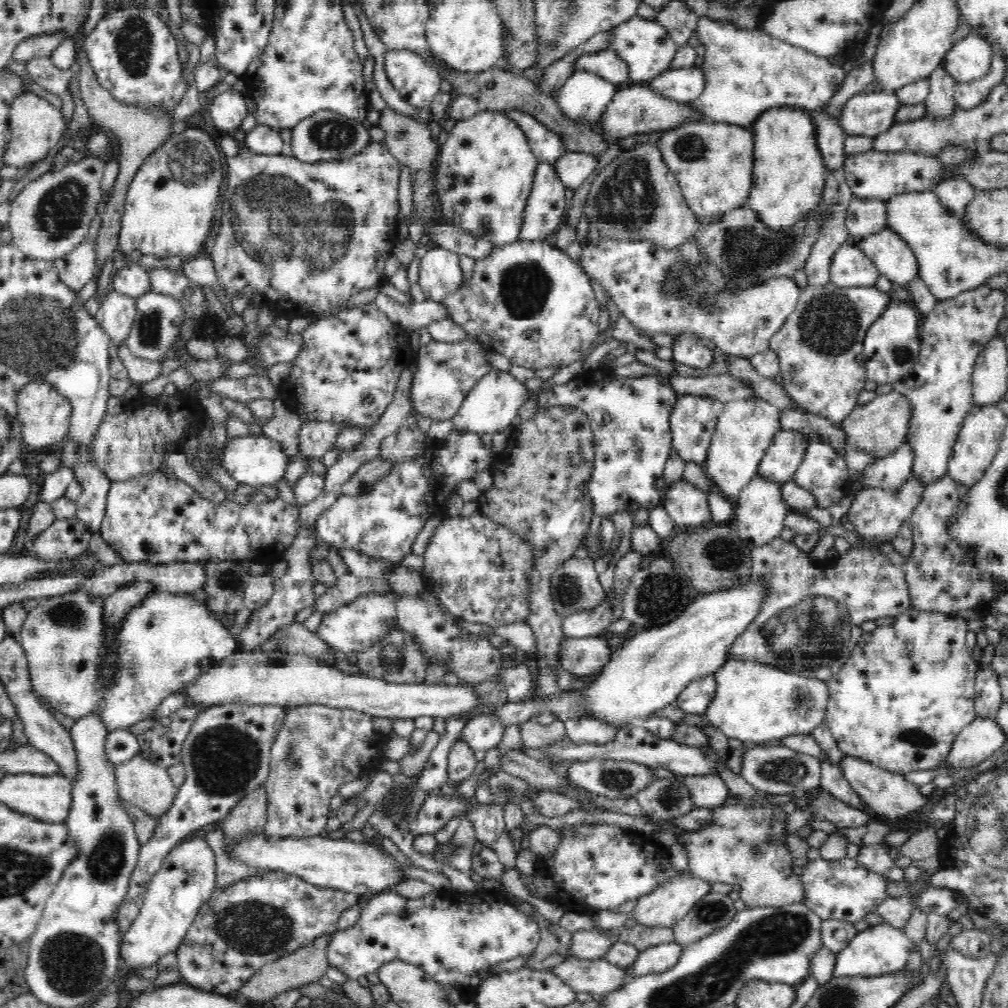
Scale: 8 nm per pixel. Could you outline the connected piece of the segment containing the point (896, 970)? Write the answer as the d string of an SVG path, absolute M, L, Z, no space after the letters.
M883 922L878 926L868 927L862 932L857 932L846 948L837 952L833 978L878 978L900 974L906 966L906 956L912 952L914 942L906 937L903 929L889 926Z

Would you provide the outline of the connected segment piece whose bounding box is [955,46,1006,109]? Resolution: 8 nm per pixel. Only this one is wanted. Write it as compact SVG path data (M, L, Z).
M992 49L992 64L990 64L990 72L978 80L972 82L955 83L955 101L958 107L971 109L984 101L990 91L998 86L998 83L1004 83L1003 78L1006 70L1004 58L1002 54L998 54L998 50Z

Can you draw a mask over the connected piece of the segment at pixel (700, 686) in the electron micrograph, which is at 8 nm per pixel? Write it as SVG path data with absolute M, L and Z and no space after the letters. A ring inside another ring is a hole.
M714 676L701 678L700 681L694 681L689 688L681 694L678 701L678 707L688 714L704 716L711 700L716 696L716 680Z

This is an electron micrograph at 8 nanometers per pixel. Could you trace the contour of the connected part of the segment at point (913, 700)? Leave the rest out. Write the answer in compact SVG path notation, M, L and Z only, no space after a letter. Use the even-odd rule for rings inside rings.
M910 605L908 610L901 616L895 617L894 622L890 625L877 626L873 632L868 634L864 631L861 634L849 661L842 666L842 670L834 678L825 682L830 692L825 722L844 755L856 757L858 760L866 761L877 768L886 769L886 772L898 773L902 776L914 772L914 770L930 770L944 764L957 734L964 730L966 726L972 724L977 716L975 699L977 694L977 669L980 666L974 660L973 652L966 646L967 621L963 618L946 617L943 614L938 614L938 612L922 612L922 609L914 609Z

